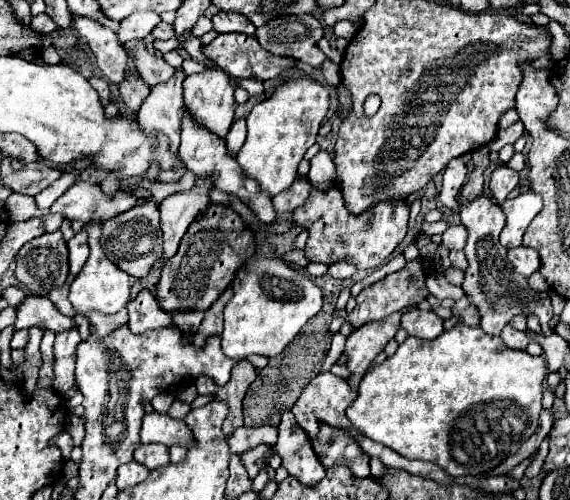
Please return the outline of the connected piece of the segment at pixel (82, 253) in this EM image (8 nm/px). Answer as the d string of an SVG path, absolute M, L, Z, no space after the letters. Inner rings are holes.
M81 230L77 236L73 236L67 242L67 250L69 250L69 274L77 276L81 272L81 268L87 262L89 256L89 248L87 248L87 232Z

